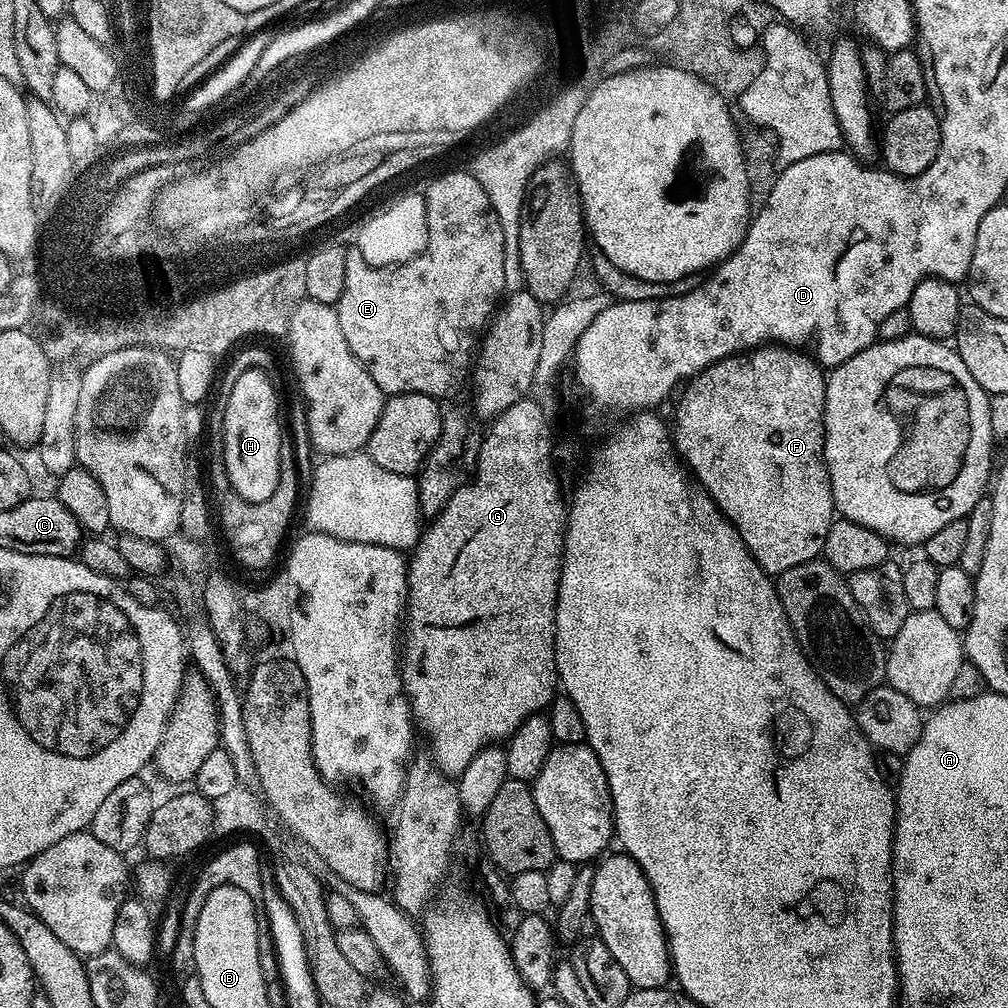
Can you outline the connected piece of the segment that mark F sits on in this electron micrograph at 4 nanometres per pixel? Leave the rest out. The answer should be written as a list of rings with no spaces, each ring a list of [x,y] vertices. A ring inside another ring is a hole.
[[[761,346],[753,348],[751,352],[741,352],[738,356],[731,356],[725,360],[720,360],[714,366],[710,366],[706,370],[702,370],[687,381],[686,387],[683,389],[684,397],[680,400],[680,409],[676,412],[676,428],[674,424],[674,443],[676,451],[680,453],[680,459],[690,469],[691,475],[696,483],[700,484],[710,494],[710,498],[722,510],[722,514],[736,525],[736,529],[740,531],[742,542],[746,542],[746,546],[750,550],[750,554],[757,562],[763,566],[764,571],[769,574],[779,574],[790,570],[790,566],[798,566],[807,560],[817,559],[824,551],[824,543],[826,542],[826,534],[830,530],[836,512],[836,503],[832,500],[832,487],[830,486],[830,478],[828,477],[828,469],[824,467],[824,385],[826,383],[825,373],[822,371],[821,365],[817,364],[811,355],[807,356],[807,351],[797,350],[787,346]]]

